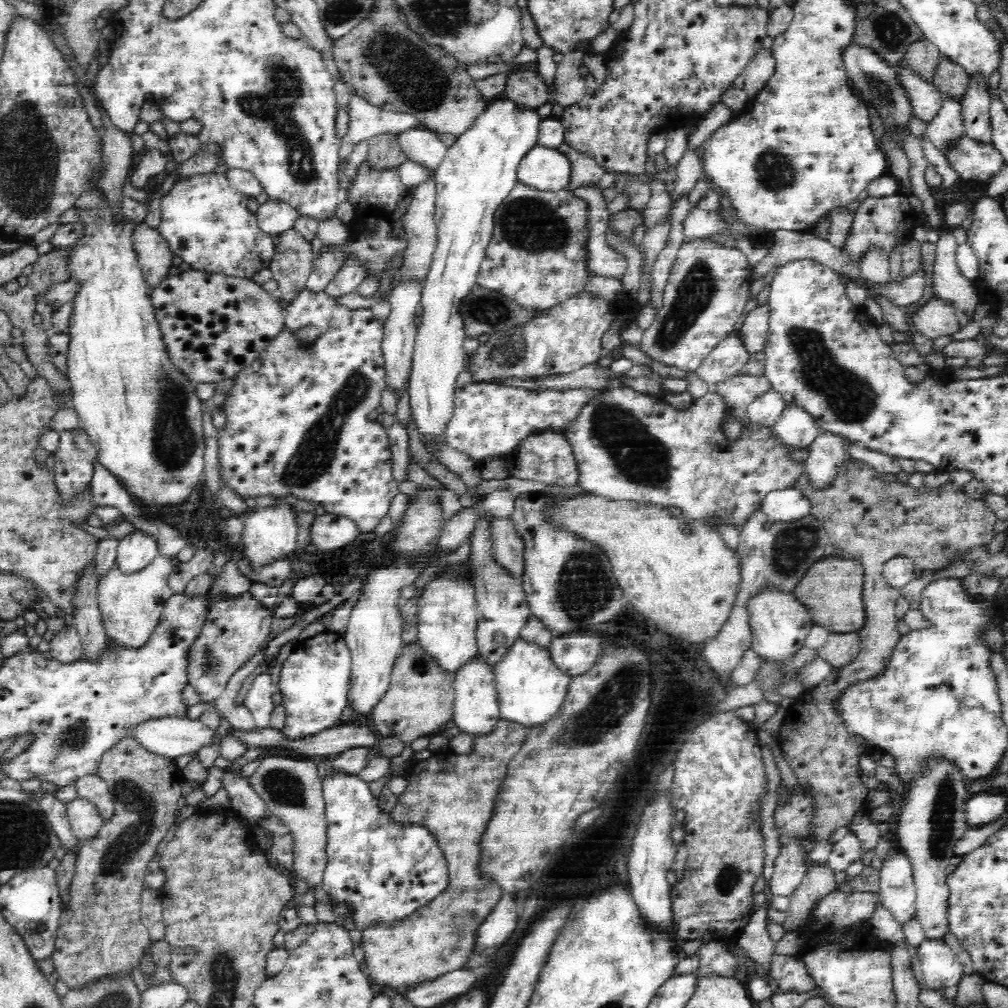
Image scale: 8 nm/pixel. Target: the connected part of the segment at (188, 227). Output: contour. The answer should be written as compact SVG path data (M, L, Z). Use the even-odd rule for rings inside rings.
M210 170L207 173L180 177L167 194L160 195L161 220L157 231L166 239L175 256L179 256L191 269L250 280L256 272L269 268L275 241L274 237L259 229L254 213L248 210L246 204L248 197L230 185L226 174Z

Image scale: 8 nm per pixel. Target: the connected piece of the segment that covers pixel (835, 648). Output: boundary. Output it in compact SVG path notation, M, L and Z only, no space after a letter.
M831 633L827 641L818 649L823 658L833 669L839 669L852 662L859 653L859 636L857 633Z

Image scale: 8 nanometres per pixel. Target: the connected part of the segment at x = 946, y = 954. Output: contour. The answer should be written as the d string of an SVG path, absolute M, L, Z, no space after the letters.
M941 938L923 940L916 956L922 971L922 982L930 990L956 986L964 976L963 966L956 953Z

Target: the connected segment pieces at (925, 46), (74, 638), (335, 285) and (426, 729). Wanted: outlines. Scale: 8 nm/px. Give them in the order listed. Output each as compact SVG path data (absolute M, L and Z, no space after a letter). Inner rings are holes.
M922 36L920 40L908 45L901 64L916 70L925 80L933 81L940 55L938 47Z
M74 622L70 626L65 625L59 632L54 634L53 638L49 641L49 650L52 659L57 660L62 664L72 664L72 662L76 662L83 658L84 647L82 639L75 629Z
M346 253L340 263L340 270L336 271L336 276L330 280L324 291L336 299L348 296L360 287L368 274L367 264L362 263L356 253Z
M417 643L401 648L394 664L390 686L368 718L370 724L378 730L378 737L394 736L405 745L411 745L422 736L431 737L439 733L452 718L454 701L454 677L438 668Z

